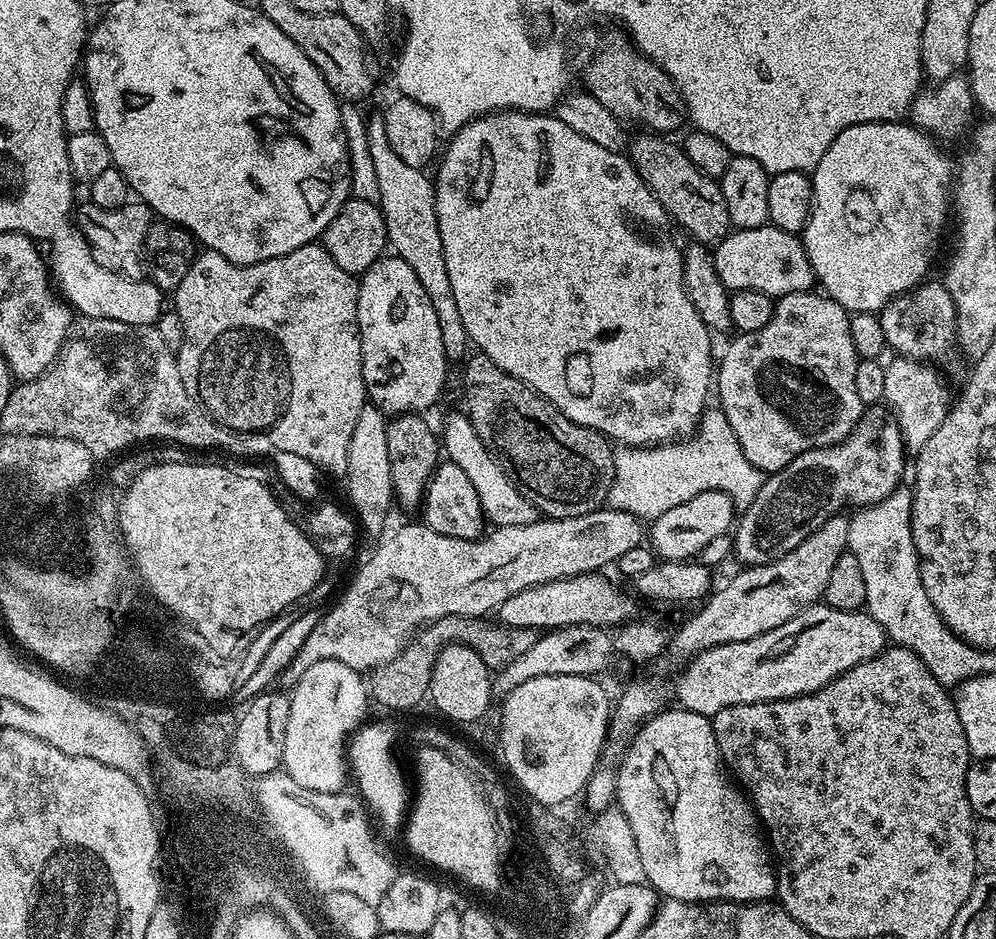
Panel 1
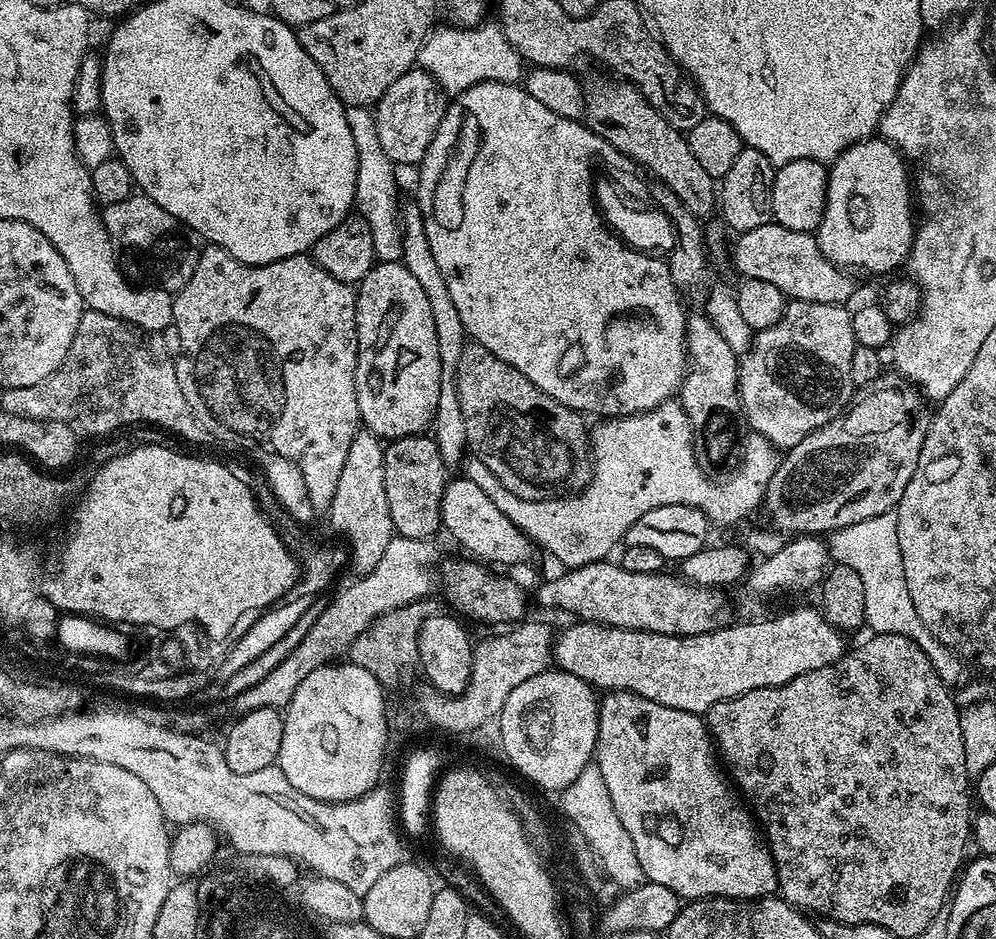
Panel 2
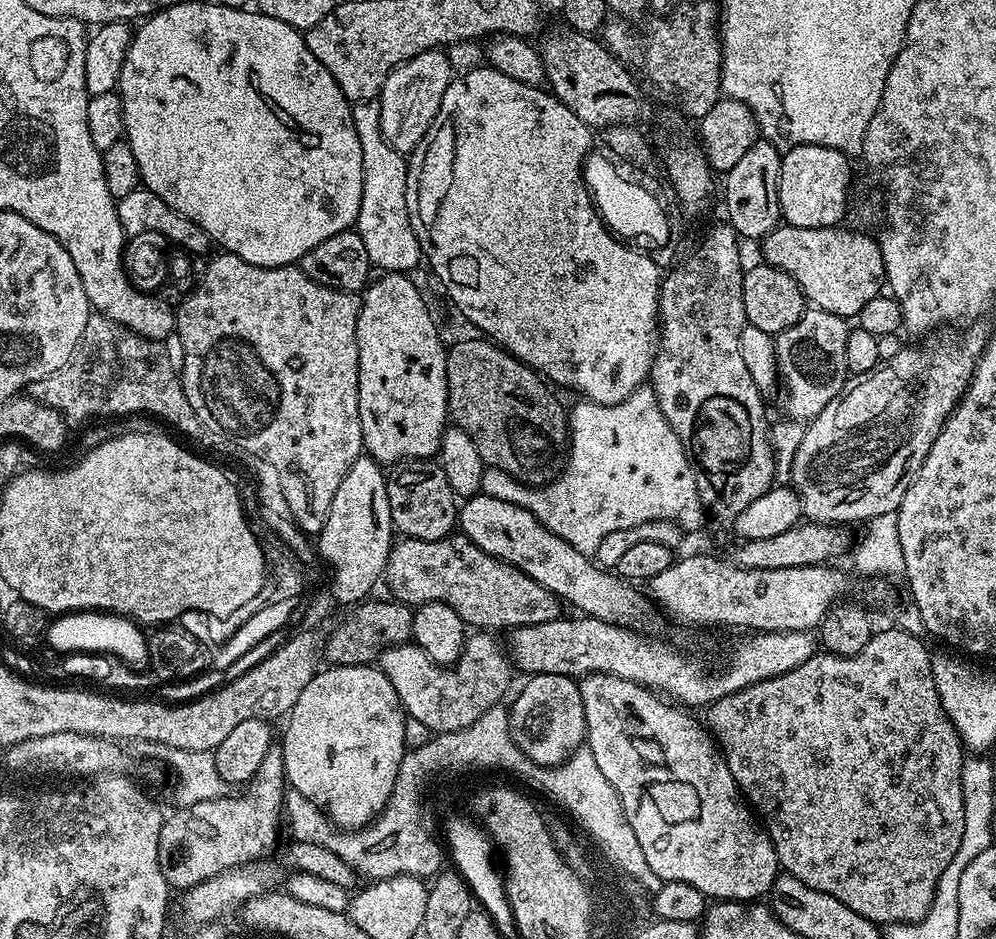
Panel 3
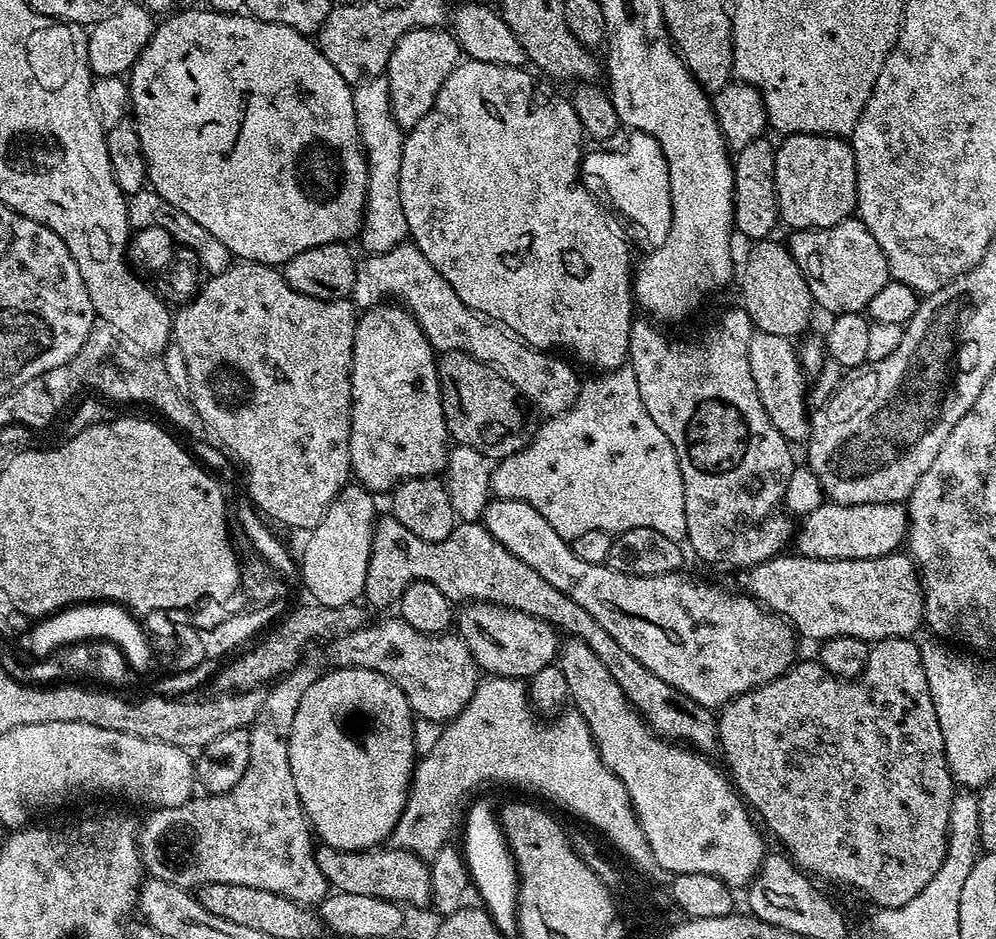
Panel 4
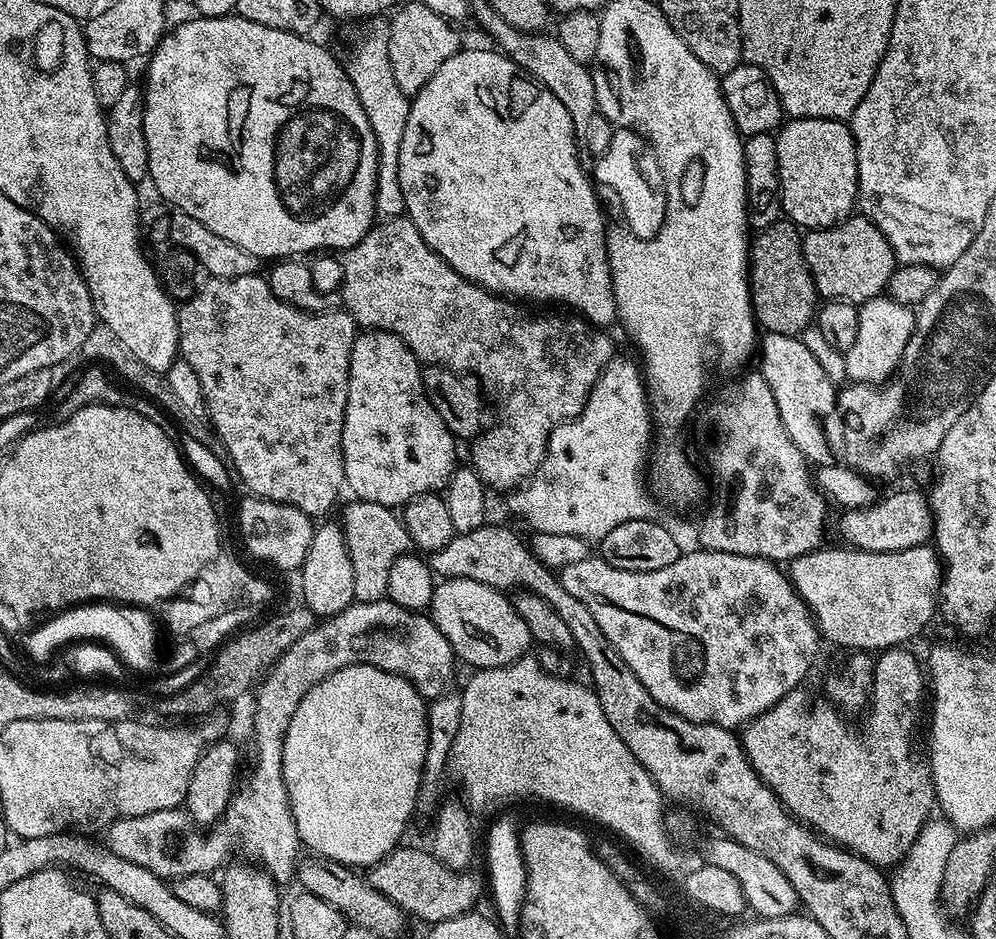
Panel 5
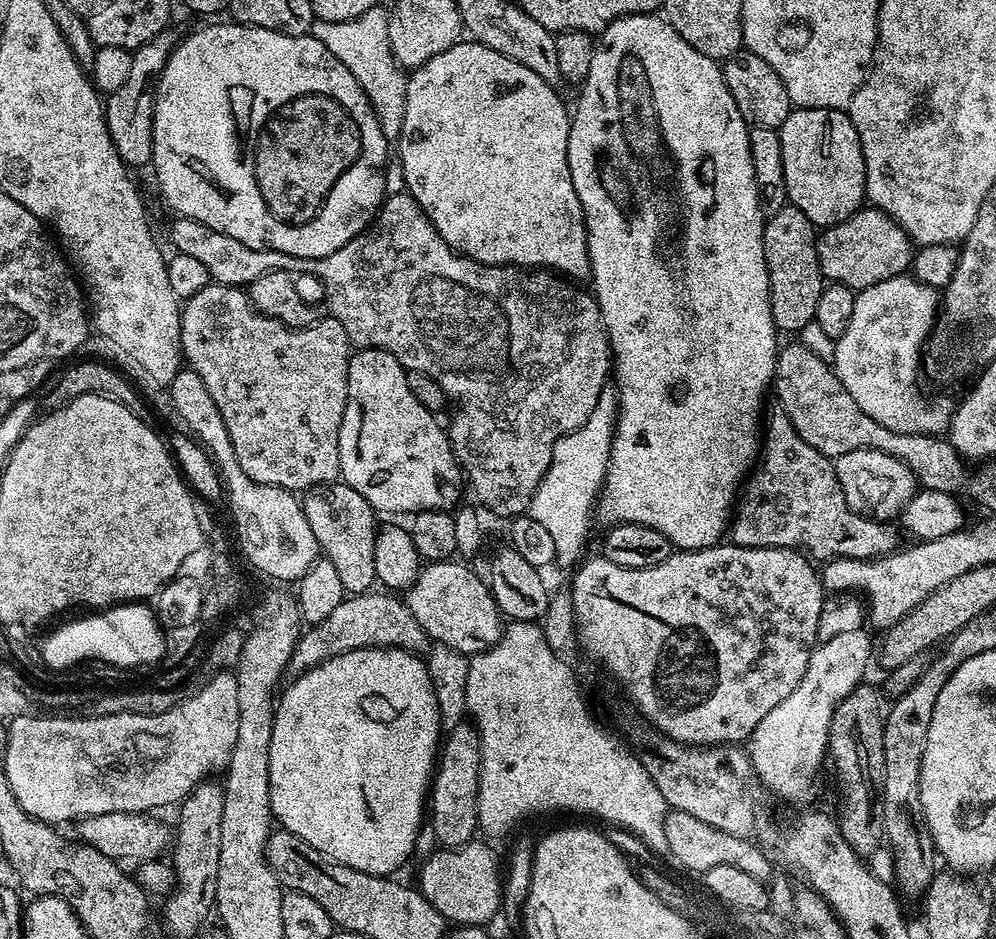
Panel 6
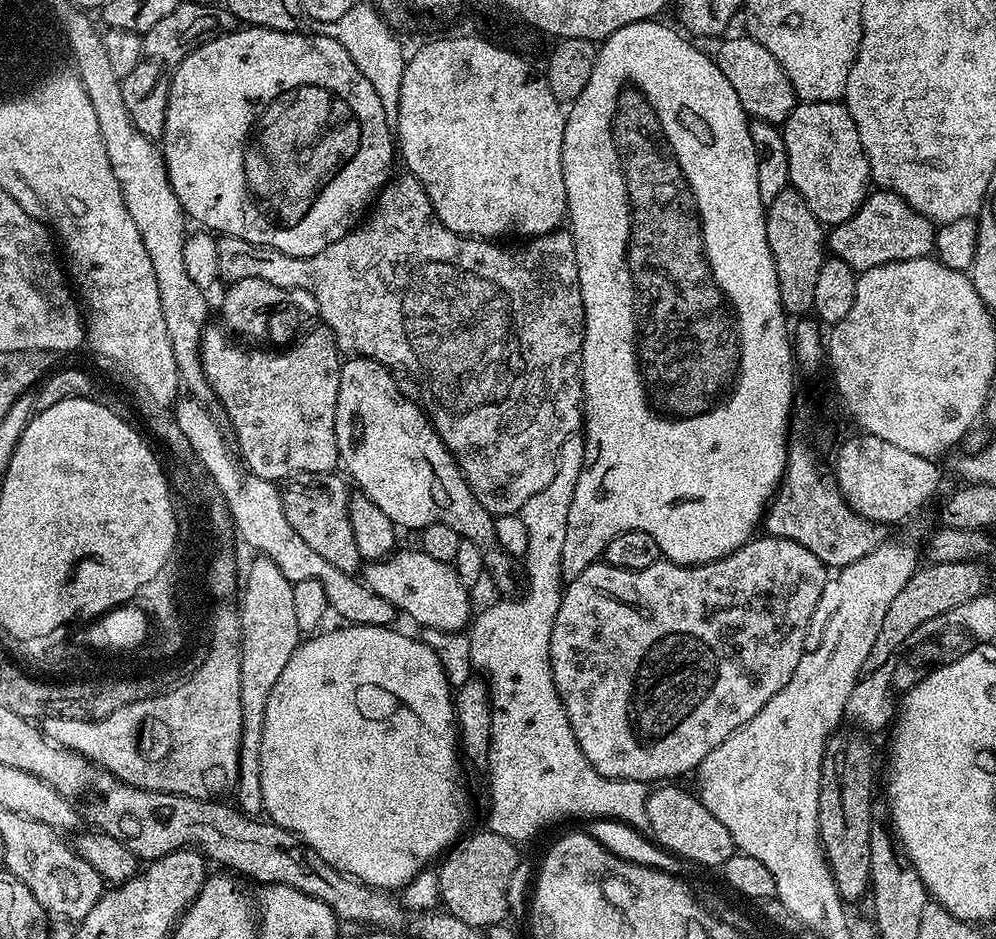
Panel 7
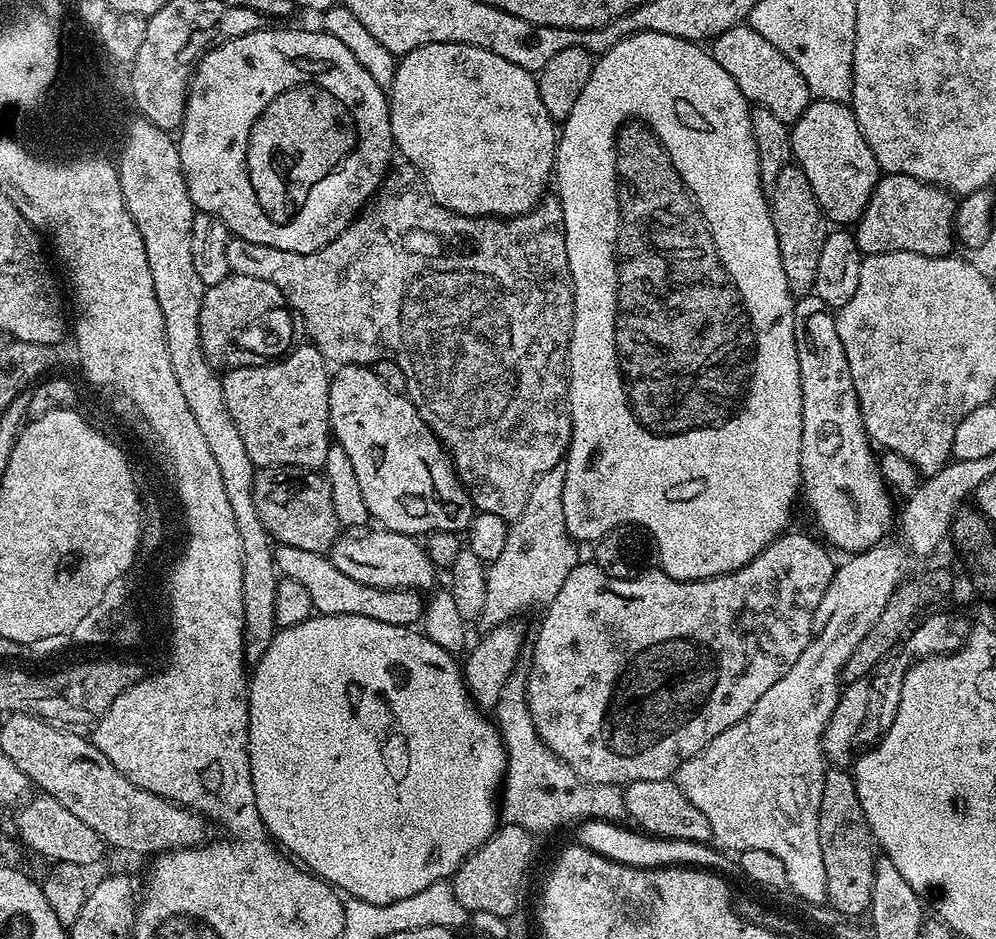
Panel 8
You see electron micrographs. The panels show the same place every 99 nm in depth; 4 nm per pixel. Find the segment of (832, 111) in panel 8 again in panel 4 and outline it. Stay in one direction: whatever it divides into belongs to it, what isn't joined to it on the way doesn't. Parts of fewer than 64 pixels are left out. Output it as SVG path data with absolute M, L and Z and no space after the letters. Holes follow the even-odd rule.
M798 134L784 136L779 141L774 162L776 201L780 207L780 220L789 224L789 229L829 228L849 219L856 212L856 159L851 143L839 136Z

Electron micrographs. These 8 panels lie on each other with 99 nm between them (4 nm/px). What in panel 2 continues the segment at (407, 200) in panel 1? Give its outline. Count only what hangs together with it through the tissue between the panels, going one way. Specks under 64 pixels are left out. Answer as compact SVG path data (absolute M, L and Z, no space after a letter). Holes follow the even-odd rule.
M408 202L403 205L400 212L402 257L401 263L407 266L410 274L413 274L422 290L425 291L429 301L430 312L434 319L434 330L438 337L438 354L440 364L440 382L438 406L435 408L432 423L432 437L439 446L439 454L442 456L445 467L452 468L458 465L466 456L466 424L463 421L461 403L458 402L456 386L458 361L462 356L468 335L462 326L462 320L458 310L454 310L454 300L450 296L450 290L446 287L446 280L442 277L442 270L438 270L438 262L431 253L430 244L426 239L425 224L422 222L421 210L415 203Z

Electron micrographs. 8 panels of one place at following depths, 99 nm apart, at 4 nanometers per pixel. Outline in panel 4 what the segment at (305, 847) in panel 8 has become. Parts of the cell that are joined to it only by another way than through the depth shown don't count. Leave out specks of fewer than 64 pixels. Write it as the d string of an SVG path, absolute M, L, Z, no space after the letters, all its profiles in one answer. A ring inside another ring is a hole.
M332 668L325 671L302 694L302 702L298 702L298 714L294 714L294 726L290 730L290 774L294 774L294 786L298 786L298 798L304 807L304 814L315 835L320 836L325 845L338 848L342 852L362 852L375 849L383 845L391 837L394 826L402 814L408 801L408 790L412 783L412 774L416 766L418 755L412 737L414 713L406 702L406 694L390 682L382 674L365 668Z

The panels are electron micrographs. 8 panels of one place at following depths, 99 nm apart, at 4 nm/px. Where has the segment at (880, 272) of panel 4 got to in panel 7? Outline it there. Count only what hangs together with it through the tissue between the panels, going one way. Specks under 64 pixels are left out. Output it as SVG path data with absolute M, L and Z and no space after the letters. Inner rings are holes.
M873 191L862 202L862 206L846 222L835 225L827 233L826 248L835 259L846 262L857 274L870 270L874 266L882 266L899 260L913 260L928 256L936 247L936 228L920 212L916 212L902 197L893 192Z

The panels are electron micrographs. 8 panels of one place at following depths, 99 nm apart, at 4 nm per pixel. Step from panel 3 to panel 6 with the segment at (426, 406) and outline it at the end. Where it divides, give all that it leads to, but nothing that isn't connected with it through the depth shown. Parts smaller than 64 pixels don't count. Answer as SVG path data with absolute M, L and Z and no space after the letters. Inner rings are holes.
M362 348L353 351L348 357L346 414L342 414L342 430L338 434L340 476L343 483L348 484L354 490L358 490L358 494L362 494L362 498L366 498L368 505L380 514L383 514L383 512L408 512L407 514L415 514L422 510L442 510L447 512L455 509L461 503L460 484L462 488L462 469L458 461L456 461L456 455L452 453L452 443L448 440L447 431L436 420L439 419L437 419L434 413L426 410L426 406L422 406L422 402L418 402L418 398L414 398L414 393L408 385L408 372L398 362L398 358L394 358L394 354L390 354L381 348Z

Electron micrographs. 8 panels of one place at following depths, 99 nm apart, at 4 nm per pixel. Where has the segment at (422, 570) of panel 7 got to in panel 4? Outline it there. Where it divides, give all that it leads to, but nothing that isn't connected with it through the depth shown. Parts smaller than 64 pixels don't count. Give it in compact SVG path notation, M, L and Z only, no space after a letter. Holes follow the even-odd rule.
M472 602L461 608L464 609L461 612L459 609L454 628L462 642L466 642L481 673L489 677L530 678L538 674L538 670L553 667L562 643L553 625L539 620L536 616L503 608L497 604Z

